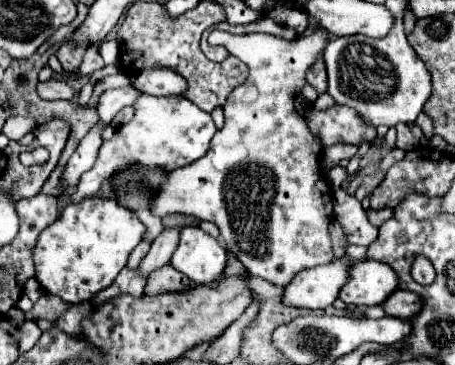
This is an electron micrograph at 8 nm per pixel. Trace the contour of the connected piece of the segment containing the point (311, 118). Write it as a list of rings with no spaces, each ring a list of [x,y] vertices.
[[[332,106],[330,110],[324,110],[324,112],[308,108],[304,118],[312,134],[320,136],[322,146],[332,146],[336,142],[348,142],[358,146],[364,140],[370,144],[376,142],[376,128],[364,126],[352,108]]]

